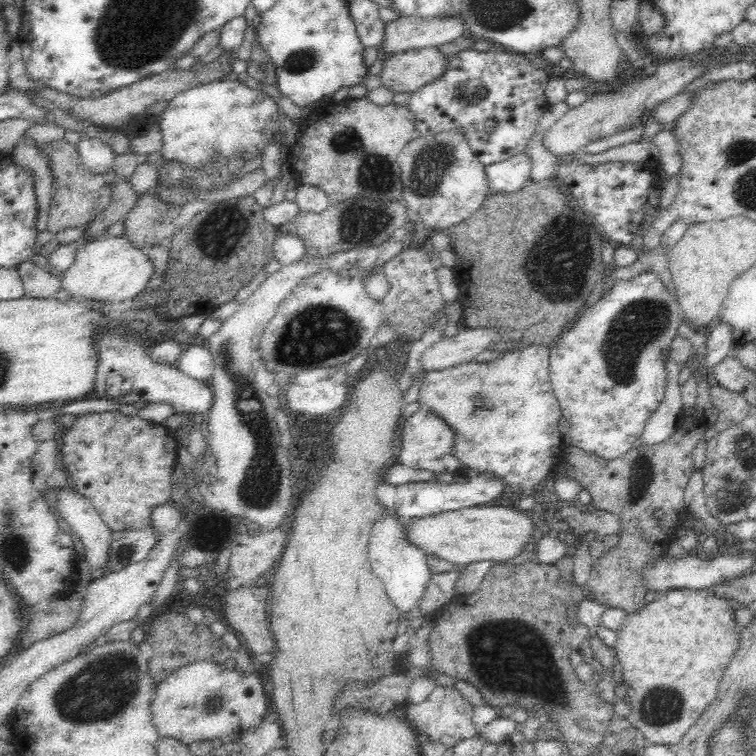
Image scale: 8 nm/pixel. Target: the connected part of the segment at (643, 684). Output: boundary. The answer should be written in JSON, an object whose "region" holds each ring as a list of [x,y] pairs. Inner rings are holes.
{"region":[[[672,589],[659,594],[654,602],[636,610],[636,614],[626,614],[624,624],[616,632],[617,640],[612,647],[623,671],[625,700],[630,706],[627,719],[642,732],[648,743],[675,747],[716,700],[724,670],[739,649],[739,632],[732,619],[729,600],[714,596],[706,589]]]}

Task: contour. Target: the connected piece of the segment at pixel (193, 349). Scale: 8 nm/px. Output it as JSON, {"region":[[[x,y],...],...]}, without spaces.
{"region":[[[189,340],[189,347],[179,356],[176,366],[190,378],[210,381],[214,363],[205,343],[200,340]]]}

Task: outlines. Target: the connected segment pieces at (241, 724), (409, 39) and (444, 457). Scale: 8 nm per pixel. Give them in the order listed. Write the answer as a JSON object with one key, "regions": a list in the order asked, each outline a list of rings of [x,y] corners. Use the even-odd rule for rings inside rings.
{"regions":[[[[196,660],[172,672],[154,687],[151,721],[160,737],[172,737],[185,745],[221,738],[222,742],[239,742],[241,734],[259,725],[266,716],[266,693],[252,670],[240,673],[226,664]]],[[[402,16],[385,24],[386,38],[379,45],[380,56],[390,57],[411,49],[440,47],[466,35],[459,18]]],[[[420,407],[418,411],[401,422],[399,431],[400,447],[397,449],[395,459],[398,463],[412,468],[430,470],[436,474],[463,473],[463,466],[452,452],[456,434],[435,412]]]]}

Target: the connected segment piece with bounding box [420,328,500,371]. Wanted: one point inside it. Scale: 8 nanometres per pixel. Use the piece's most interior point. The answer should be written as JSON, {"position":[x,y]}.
{"position":[451,351]}

